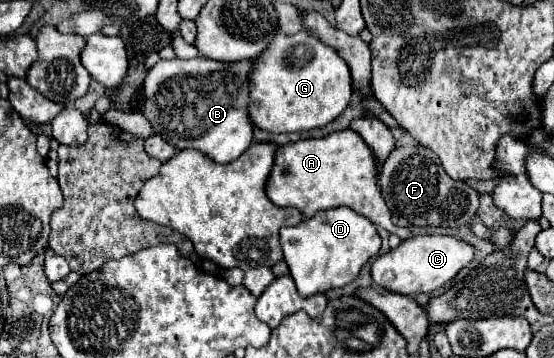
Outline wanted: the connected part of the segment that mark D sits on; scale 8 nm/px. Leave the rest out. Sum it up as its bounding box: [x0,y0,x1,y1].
[279,207,381,297]

